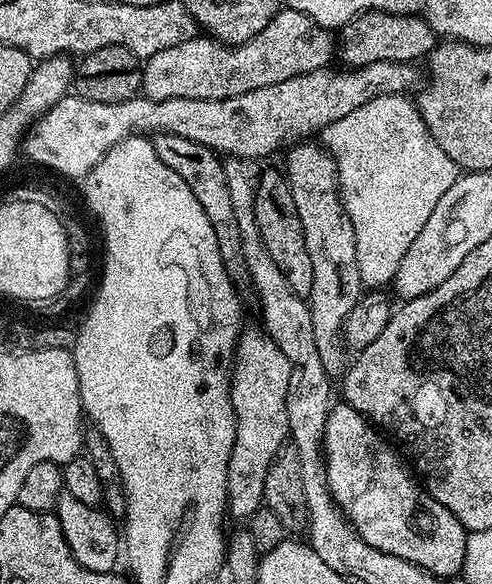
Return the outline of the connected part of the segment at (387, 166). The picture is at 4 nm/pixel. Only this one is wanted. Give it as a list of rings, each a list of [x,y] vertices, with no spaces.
[[[403,94],[373,97],[364,107],[356,107],[356,111],[344,115],[344,119],[336,119],[320,134],[321,144],[333,155],[338,168],[338,192],[342,194],[358,240],[360,279],[370,291],[381,290],[393,282],[400,259],[404,259],[408,247],[412,247],[412,239],[420,235],[424,223],[428,223],[428,215],[432,215],[436,203],[440,203],[440,195],[444,195],[460,175],[458,166],[440,151],[436,139],[432,139],[417,104],[408,100]]]

